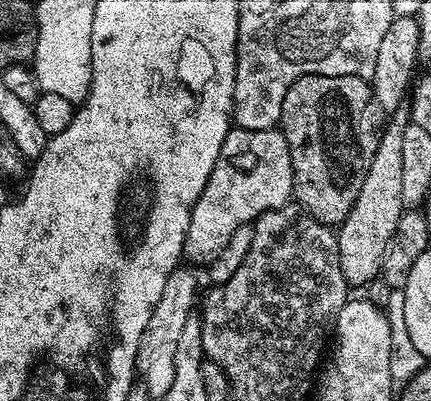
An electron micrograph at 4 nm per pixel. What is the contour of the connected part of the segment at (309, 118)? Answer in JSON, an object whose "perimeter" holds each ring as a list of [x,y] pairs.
{"perimeter":[[[303,76],[286,90],[278,128],[290,146],[292,195],[295,203],[307,208],[318,222],[341,225],[358,198],[380,140],[376,132],[372,133],[371,126],[364,124],[368,107],[373,104],[371,83],[357,76]]]}

